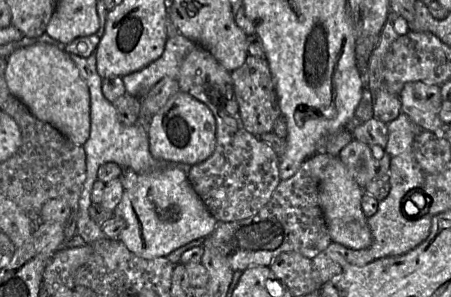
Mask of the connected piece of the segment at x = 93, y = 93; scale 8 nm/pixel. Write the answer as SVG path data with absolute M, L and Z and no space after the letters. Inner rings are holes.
M95 52L88 57L80 57L75 54L70 54L70 56L78 68L82 78L86 81L90 91L91 129L90 136L83 145L86 153L86 179L79 199L76 235L83 238L86 244L92 244L106 237L101 228L91 219L89 215L89 208L92 204L91 191L93 184L98 179L97 172L102 164L107 162L115 162L122 168L129 167L133 169L138 174L151 171L152 169L171 168L178 168L184 170L186 173L189 173L192 165L155 158L150 151L148 134L149 128L145 128L139 123L126 126L120 121L114 104L108 101L103 94L103 78L97 72Z

